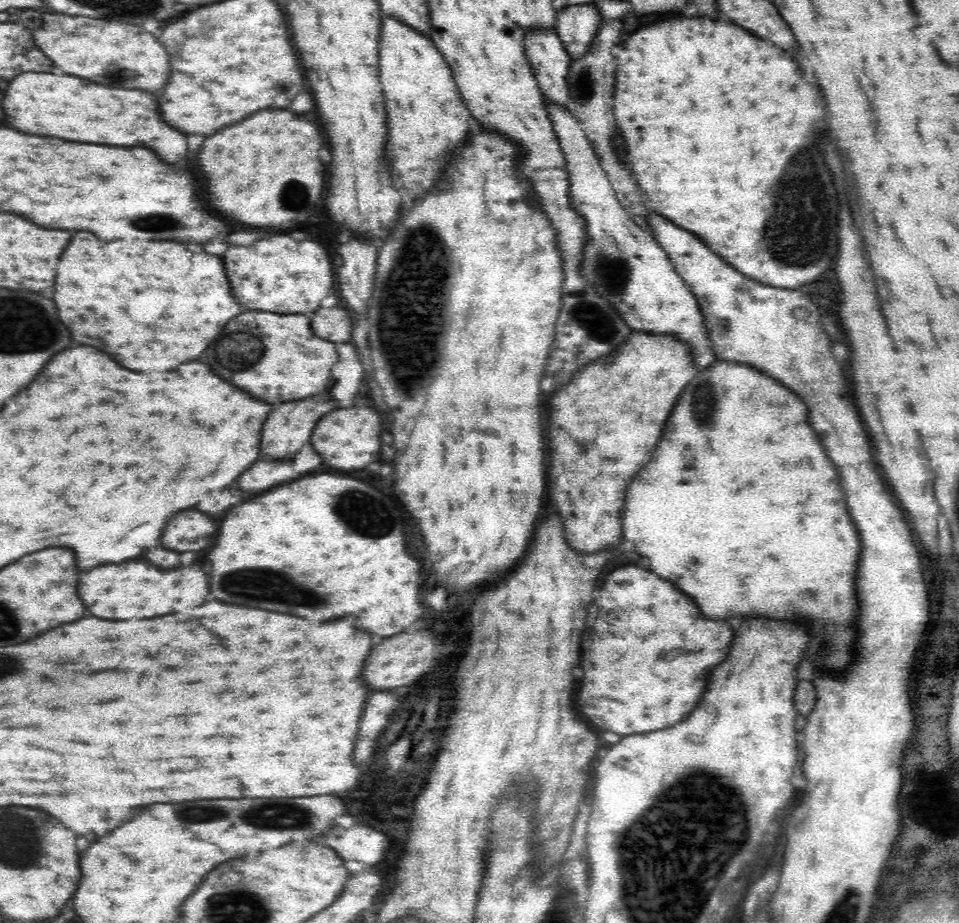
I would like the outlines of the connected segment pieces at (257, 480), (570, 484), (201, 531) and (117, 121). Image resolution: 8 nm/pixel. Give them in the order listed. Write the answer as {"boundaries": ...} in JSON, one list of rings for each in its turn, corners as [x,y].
{"boundaries":[[[[260,458],[254,466],[250,466],[240,480],[235,483],[244,492],[260,492],[268,490],[280,482],[298,478],[300,474],[292,465],[292,458],[287,461]]],[[[633,330],[630,338],[604,358],[590,362],[590,366],[574,372],[574,378],[550,400],[550,496],[556,510],[562,514],[566,540],[570,549],[578,553],[595,553],[604,549],[612,551],[624,539],[622,511],[628,484],[636,478],[638,468],[650,462],[654,446],[662,436],[662,428],[678,396],[698,372],[688,343],[676,335],[646,333]]],[[[196,509],[182,510],[176,512],[166,524],[166,530],[162,534],[162,546],[176,552],[202,550],[212,544],[216,534],[218,526],[213,516]]],[[[20,74],[12,80],[2,106],[8,116],[8,124],[28,134],[56,136],[62,140],[90,144],[144,146],[152,148],[170,164],[188,160],[186,134],[162,122],[162,116],[158,114],[158,100],[150,92],[110,88],[76,76]]]]}

